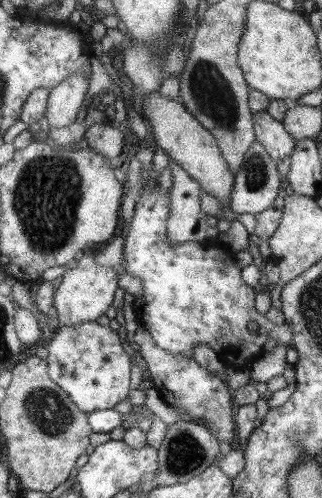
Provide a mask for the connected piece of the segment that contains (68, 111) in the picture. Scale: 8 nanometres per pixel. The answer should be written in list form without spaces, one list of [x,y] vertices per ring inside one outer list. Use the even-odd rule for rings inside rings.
[[[78,72],[50,90],[45,113],[50,127],[66,127],[76,120],[80,107],[88,100],[88,87],[88,78]]]

